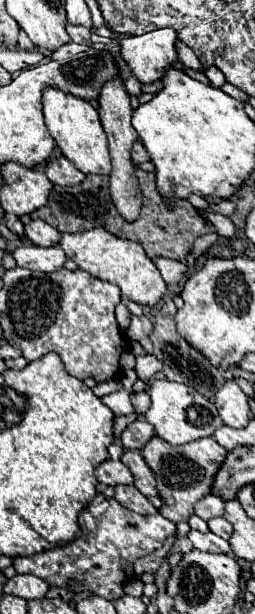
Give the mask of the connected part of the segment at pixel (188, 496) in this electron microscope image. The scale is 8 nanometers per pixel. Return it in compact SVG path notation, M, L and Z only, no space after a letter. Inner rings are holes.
M152 437L142 449L142 457L146 459L148 467L156 475L156 489L164 503L160 507L160 513L170 521L180 523L180 521L188 521L188 517L194 513L196 501L212 493L214 477L226 459L226 449L220 447L214 441L214 437L204 437L204 439L178 445L178 447L166 443L160 437Z

